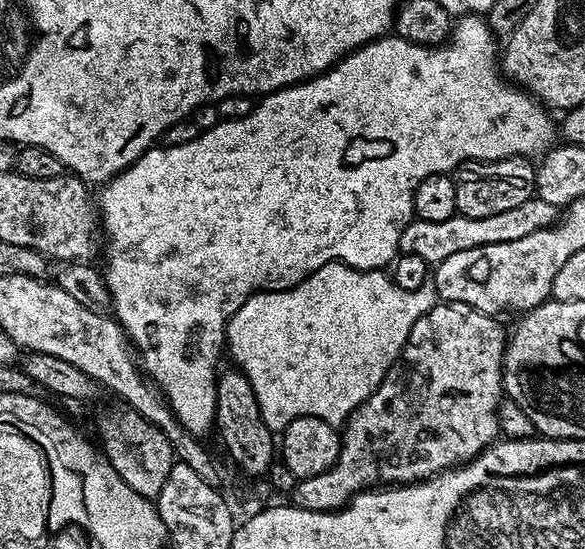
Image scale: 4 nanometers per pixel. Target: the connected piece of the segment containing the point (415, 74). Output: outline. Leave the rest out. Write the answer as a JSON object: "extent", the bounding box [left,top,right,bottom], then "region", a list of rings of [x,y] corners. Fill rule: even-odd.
{"extent":[95,16,555,436],"region":[[[461,16],[456,19],[453,27],[451,40],[444,43],[443,48],[434,48],[432,46],[420,46],[414,42],[409,42],[405,38],[396,36],[382,36],[376,38],[374,42],[369,42],[365,46],[360,46],[358,50],[353,50],[350,54],[346,54],[336,66],[328,69],[323,74],[317,75],[316,78],[309,78],[305,82],[299,82],[296,86],[289,86],[285,90],[277,90],[274,94],[266,94],[254,105],[253,111],[242,118],[227,118],[215,124],[215,128],[210,130],[202,130],[198,133],[195,140],[191,140],[187,144],[179,144],[178,146],[166,146],[157,144],[150,148],[143,156],[139,156],[139,160],[135,160],[121,174],[117,174],[110,178],[108,182],[100,187],[101,195],[96,195],[95,201],[99,211],[99,225],[103,231],[104,241],[109,241],[109,247],[104,247],[103,258],[105,254],[106,266],[103,266],[103,275],[105,277],[106,288],[110,292],[112,298],[111,314],[118,325],[124,330],[125,337],[131,343],[132,349],[139,355],[140,361],[143,363],[143,370],[151,379],[160,391],[162,397],[168,402],[174,415],[178,418],[178,422],[187,433],[194,436],[204,436],[208,430],[214,429],[217,421],[217,409],[215,408],[215,400],[217,399],[217,376],[219,373],[219,365],[221,354],[223,358],[223,347],[225,346],[225,330],[229,327],[231,316],[235,316],[235,312],[242,304],[248,300],[253,294],[259,294],[263,290],[286,290],[295,284],[299,284],[303,280],[307,280],[307,276],[311,276],[319,268],[323,268],[329,262],[338,260],[345,263],[346,266],[354,266],[356,270],[385,270],[398,257],[400,251],[400,236],[409,222],[415,218],[413,212],[413,197],[415,196],[415,188],[419,188],[419,184],[423,180],[427,180],[427,176],[432,174],[449,174],[457,169],[463,162],[494,162],[495,160],[503,160],[504,158],[523,158],[526,160],[532,159],[532,154],[536,156],[544,155],[547,150],[554,145],[555,139],[555,122],[549,119],[550,111],[546,109],[542,103],[536,101],[532,94],[525,93],[524,90],[513,85],[508,78],[504,77],[499,69],[499,42],[495,37],[493,30],[489,27],[488,21],[481,16]]]}

